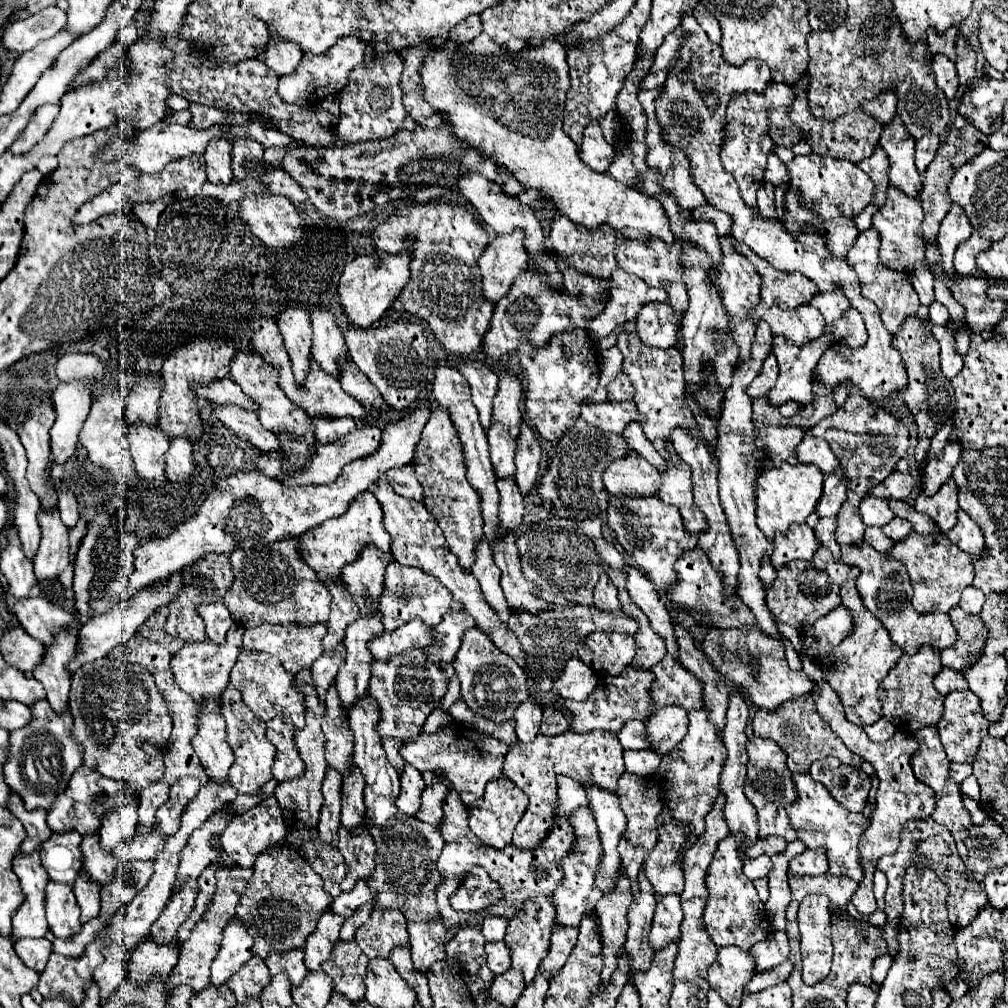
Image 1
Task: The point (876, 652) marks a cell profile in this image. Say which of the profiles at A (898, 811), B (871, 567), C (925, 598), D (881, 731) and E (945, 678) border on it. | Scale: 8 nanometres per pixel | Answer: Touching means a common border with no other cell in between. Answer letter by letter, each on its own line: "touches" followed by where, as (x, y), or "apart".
A: touches (842, 704)
B: touches (876, 618)
C: apart
D: touches (872, 722)
E: apart

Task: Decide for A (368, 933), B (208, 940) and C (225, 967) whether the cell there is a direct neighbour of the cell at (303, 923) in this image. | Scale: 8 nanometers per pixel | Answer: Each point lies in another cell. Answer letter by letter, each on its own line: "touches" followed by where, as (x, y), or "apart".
A: apart
B: touches (243, 891)
C: touches (248, 933)

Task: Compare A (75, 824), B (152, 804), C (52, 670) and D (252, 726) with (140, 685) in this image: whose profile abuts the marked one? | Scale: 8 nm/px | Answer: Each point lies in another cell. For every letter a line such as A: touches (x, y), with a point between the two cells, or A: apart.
A: touches (102, 773)
B: touches (149, 785)
C: touches (69, 691)
D: apart

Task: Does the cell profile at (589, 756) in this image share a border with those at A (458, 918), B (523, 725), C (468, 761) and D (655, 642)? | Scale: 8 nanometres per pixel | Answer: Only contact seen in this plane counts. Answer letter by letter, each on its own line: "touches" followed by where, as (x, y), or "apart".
A: touches (555, 811)
B: touches (528, 742)
C: touches (502, 762)
D: apart

